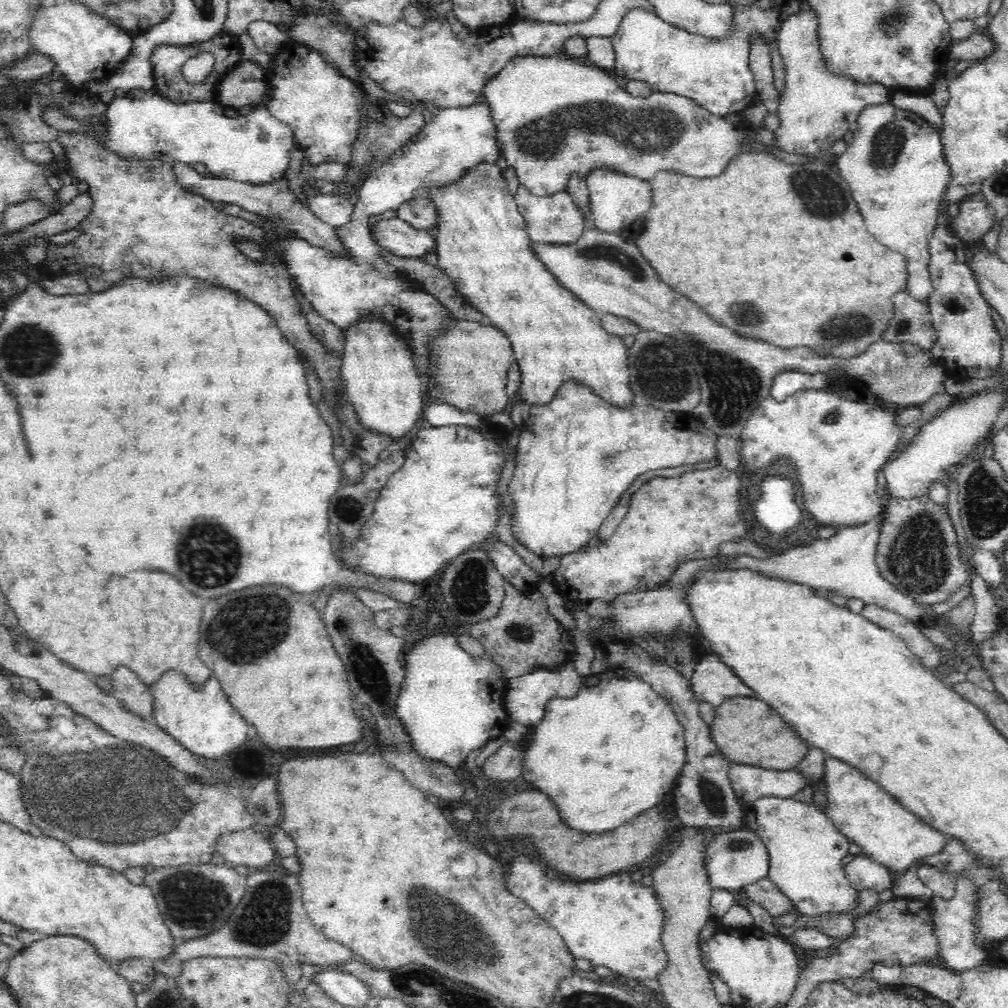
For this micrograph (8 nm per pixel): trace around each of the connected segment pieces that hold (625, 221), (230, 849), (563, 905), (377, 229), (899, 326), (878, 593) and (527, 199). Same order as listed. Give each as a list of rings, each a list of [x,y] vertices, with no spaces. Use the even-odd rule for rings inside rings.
[[[594,168],[585,180],[590,195],[593,228],[625,238],[634,237],[642,231],[645,215],[653,204],[653,190],[649,181],[625,176],[622,172],[609,168]]]
[[[247,829],[225,833],[216,842],[218,851],[229,866],[247,866],[249,869],[262,870],[276,855],[269,841],[268,833]]]
[[[516,849],[513,854],[511,874],[506,878],[507,889],[516,898],[532,907],[542,919],[548,921],[560,933],[574,958],[585,958],[590,960],[592,966],[605,966],[614,973],[636,980],[658,979],[658,976],[666,970],[667,954],[661,941],[665,918],[651,886],[643,886],[640,882],[632,884],[630,874],[614,874],[608,878],[588,882],[574,881],[549,872],[532,851]]]
[[[400,218],[380,220],[368,227],[372,228],[372,237],[378,245],[401,257],[424,257],[428,252],[436,250],[436,240],[428,234],[428,230],[413,228]]]
[[[904,288],[893,296],[894,316],[883,332],[882,340],[890,343],[909,343],[929,352],[937,342],[931,321],[928,298],[916,300]]]
[[[880,512],[876,518],[872,518],[870,522],[866,524],[860,524],[858,526],[846,526],[837,527],[835,534],[828,538],[828,540],[816,540],[812,542],[810,546],[798,546],[798,548],[792,548],[788,550],[786,554],[782,556],[772,556],[772,558],[762,559],[755,558],[754,556],[739,554],[735,559],[728,561],[728,563],[718,563],[717,570],[738,570],[738,568],[745,568],[746,570],[753,570],[754,572],[761,572],[766,576],[772,578],[779,578],[780,580],[789,580],[790,582],[796,582],[798,584],[804,584],[810,588],[814,588],[817,594],[824,596],[824,594],[830,592],[836,592],[838,596],[844,596],[844,598],[858,598],[865,603],[872,603],[880,608],[886,608],[892,612],[898,613],[900,616],[907,618],[910,622],[913,622],[919,628],[937,628],[942,632],[948,634],[951,639],[956,638],[956,630],[950,630],[950,627],[946,625],[947,614],[937,614],[933,611],[924,608],[922,603],[917,603],[912,600],[908,595],[902,592],[898,592],[894,585],[890,584],[881,574],[876,562],[877,544],[879,541],[879,528],[883,521],[883,512]]]
[[[521,184],[514,197],[519,212],[522,214],[526,224],[526,233],[528,233],[532,243],[540,242],[551,245],[572,244],[584,234],[584,230],[588,227],[587,220],[578,211],[572,196],[569,195],[565,188],[562,192],[556,192],[552,196],[534,196]]]

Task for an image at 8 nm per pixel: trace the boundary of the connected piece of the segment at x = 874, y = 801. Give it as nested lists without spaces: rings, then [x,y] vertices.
[[[827,757],[822,780],[828,802],[824,811],[838,833],[842,833],[849,842],[858,844],[861,854],[887,869],[903,874],[918,859],[940,852],[949,840],[946,834],[938,833],[930,825],[922,823],[915,814],[890,798],[890,794],[877,781],[870,780],[853,766]]]

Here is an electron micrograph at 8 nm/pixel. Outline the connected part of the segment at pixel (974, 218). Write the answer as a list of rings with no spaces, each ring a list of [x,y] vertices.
[[[980,192],[966,196],[959,206],[958,216],[949,220],[949,226],[959,240],[971,244],[992,230],[996,222],[996,209],[988,204]]]

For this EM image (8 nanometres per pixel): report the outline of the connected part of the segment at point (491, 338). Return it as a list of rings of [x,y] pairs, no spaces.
[[[452,319],[436,340],[430,342],[430,354],[427,374],[431,376],[431,385],[427,390],[429,402],[445,402],[460,410],[472,412],[482,418],[489,418],[507,410],[512,399],[507,394],[507,374],[510,363],[513,361],[513,348],[510,340],[504,333],[492,324],[481,322],[460,321]]]

